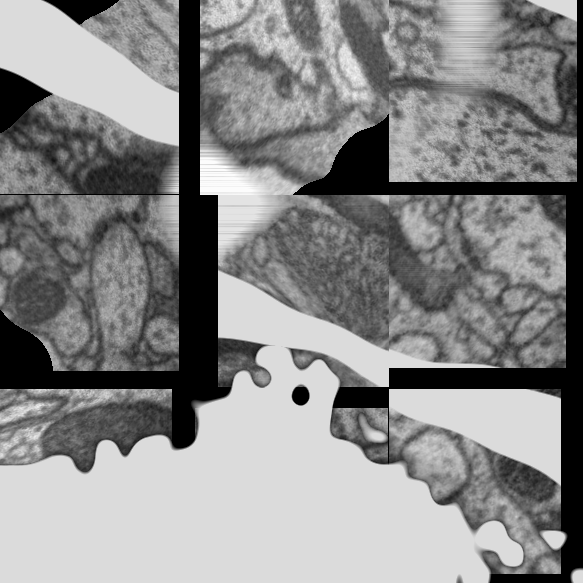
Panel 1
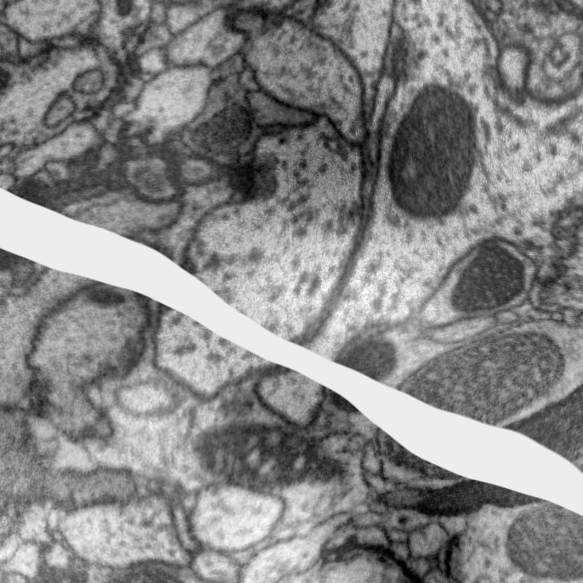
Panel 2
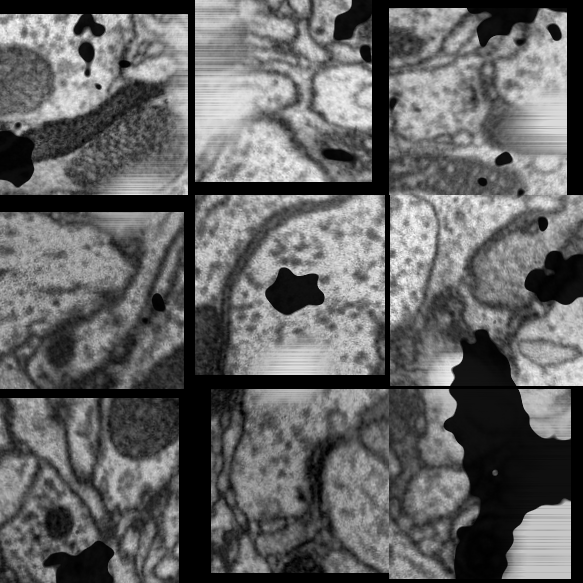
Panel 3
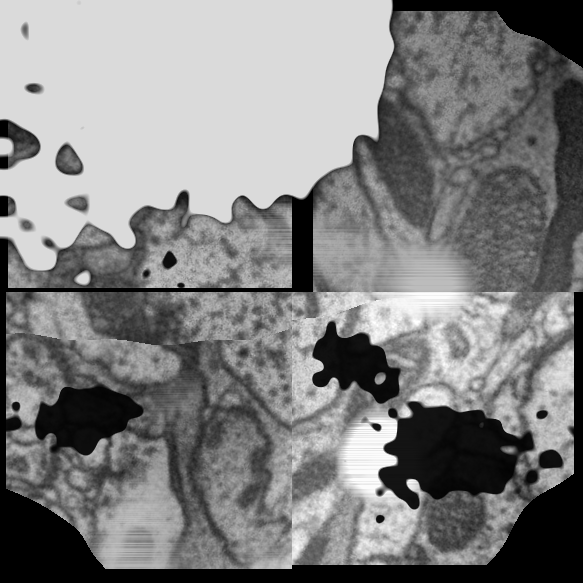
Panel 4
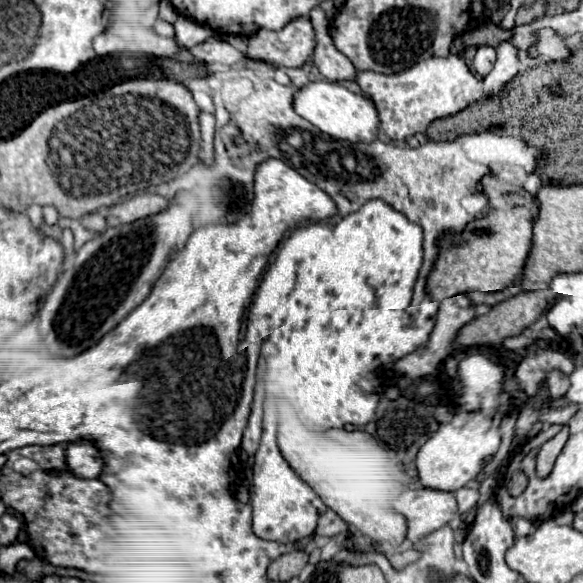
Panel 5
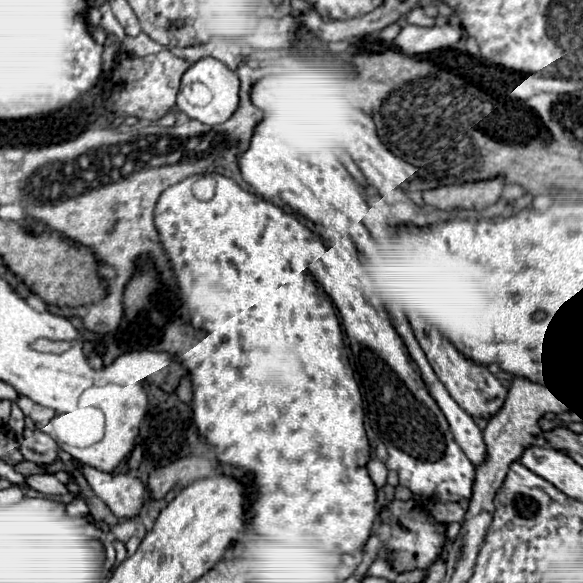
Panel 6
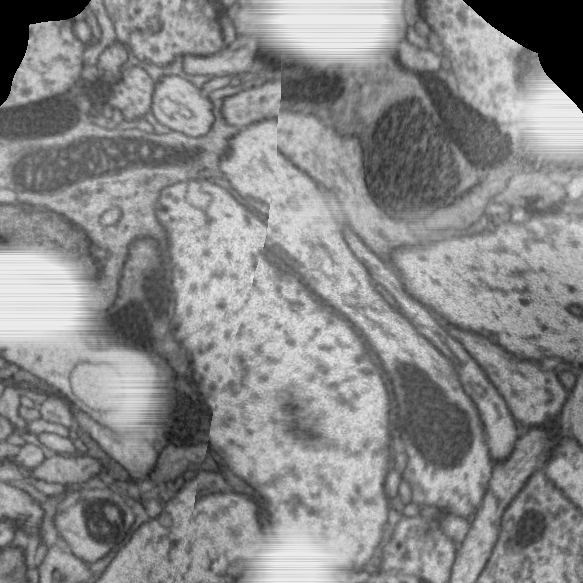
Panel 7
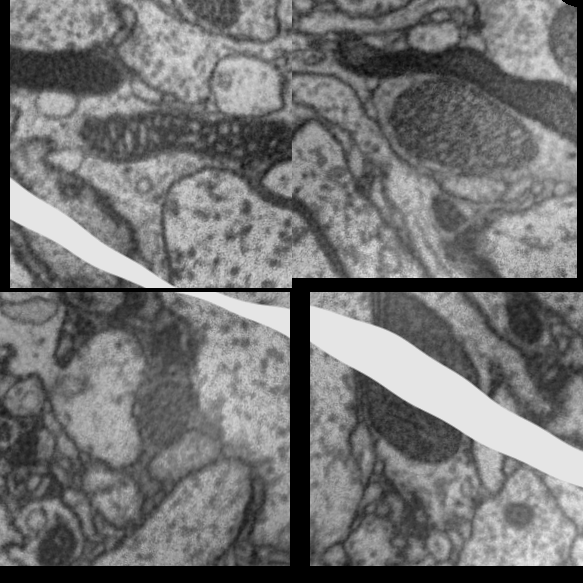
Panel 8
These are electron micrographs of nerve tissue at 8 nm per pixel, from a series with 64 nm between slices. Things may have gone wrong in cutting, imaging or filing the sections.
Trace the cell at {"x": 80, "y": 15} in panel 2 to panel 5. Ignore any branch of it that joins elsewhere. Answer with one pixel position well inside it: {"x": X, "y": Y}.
{"x": 555, "y": 555}

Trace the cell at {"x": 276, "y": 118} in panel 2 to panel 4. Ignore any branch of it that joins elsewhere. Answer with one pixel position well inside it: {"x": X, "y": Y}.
{"x": 114, "y": 258}

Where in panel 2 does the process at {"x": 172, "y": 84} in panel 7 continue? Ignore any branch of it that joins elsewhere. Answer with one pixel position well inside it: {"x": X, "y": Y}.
{"x": 227, "y": 519}

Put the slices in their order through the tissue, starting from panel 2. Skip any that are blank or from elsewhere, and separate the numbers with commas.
2, 5, 4, 1, 8, 3, 6, 7

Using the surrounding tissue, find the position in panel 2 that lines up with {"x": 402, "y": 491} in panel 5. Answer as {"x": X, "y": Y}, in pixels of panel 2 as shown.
{"x": 221, "y": 65}

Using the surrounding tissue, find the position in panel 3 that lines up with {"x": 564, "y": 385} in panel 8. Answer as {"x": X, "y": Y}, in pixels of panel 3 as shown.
{"x": 15, "y": 402}

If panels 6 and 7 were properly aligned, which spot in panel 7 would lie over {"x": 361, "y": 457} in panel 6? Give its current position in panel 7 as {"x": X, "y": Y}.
{"x": 376, "y": 467}

